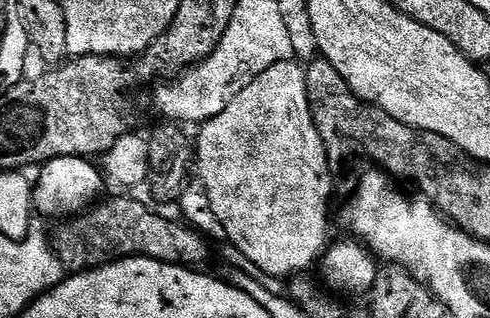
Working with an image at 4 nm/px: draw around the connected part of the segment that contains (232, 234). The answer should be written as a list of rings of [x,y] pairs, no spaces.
[[[290,60],[267,68],[267,72],[255,76],[255,80],[251,80],[251,84],[247,84],[247,88],[243,88],[243,92],[239,92],[239,96],[235,96],[235,100],[231,100],[231,104],[227,104],[223,112],[219,112],[219,116],[204,123],[198,130],[201,131],[198,132],[197,138],[195,134],[195,170],[196,173],[197,170],[201,173],[199,181],[206,188],[207,199],[210,201],[211,208],[214,209],[215,216],[222,222],[224,237],[233,241],[234,248],[254,266],[254,271],[262,270],[263,273],[270,274],[273,278],[282,278],[282,280],[308,271],[305,269],[325,254],[327,243],[330,241],[328,240],[329,197],[333,194],[333,178],[329,175],[331,159],[325,147],[325,141],[319,128],[315,128],[315,120],[311,116],[311,108],[307,100],[305,66],[300,61]]]

